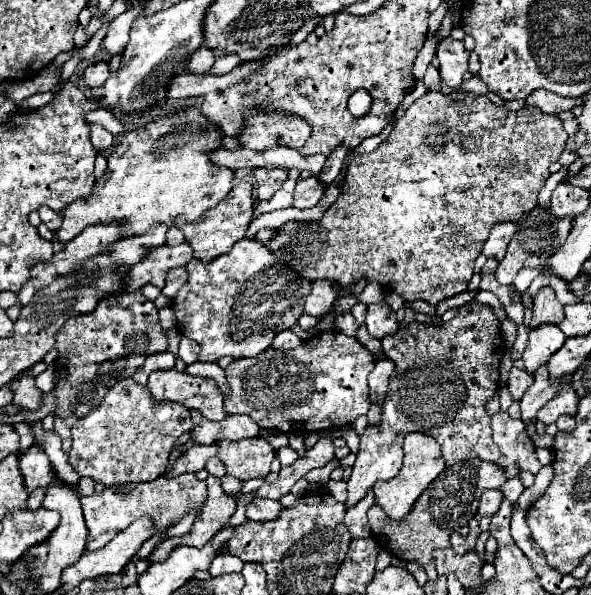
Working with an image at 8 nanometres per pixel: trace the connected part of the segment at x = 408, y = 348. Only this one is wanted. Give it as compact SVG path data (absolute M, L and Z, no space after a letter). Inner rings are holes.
M472 301L462 305L460 313L448 323L438 325L438 323L412 321L406 327L398 329L394 335L384 337L382 347L384 347L384 355L396 365L396 369L390 379L390 391L382 405L380 427L366 427L364 435L360 437L360 451L352 467L352 475L346 481L348 483L346 507L354 507L374 483L388 481L396 475L396 471L403 463L402 439L410 431L422 431L424 435L436 437L448 467L452 467L458 461L466 461L474 457L496 463L496 459L500 457L500 451L490 435L490 415L486 411L488 401L498 391L498 381L500 381L498 367L504 353L504 345L500 337L500 321L494 315L492 307Z

